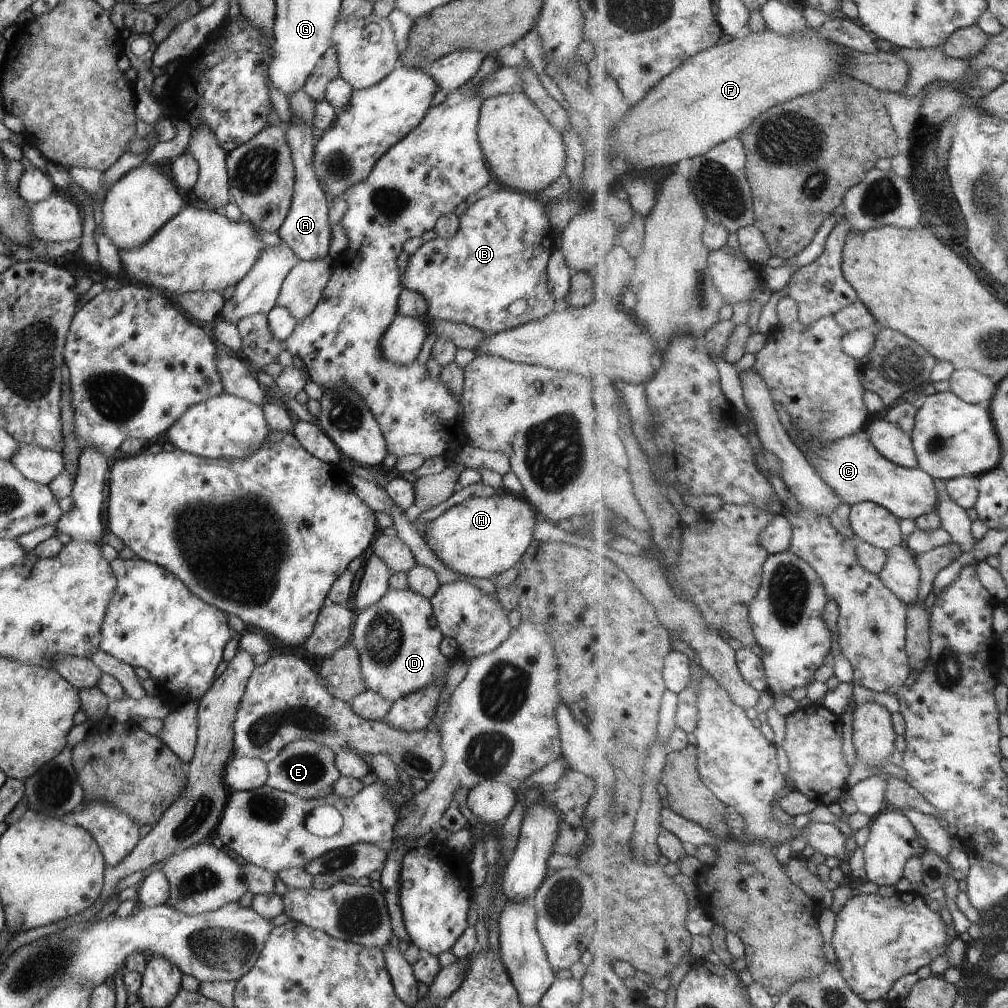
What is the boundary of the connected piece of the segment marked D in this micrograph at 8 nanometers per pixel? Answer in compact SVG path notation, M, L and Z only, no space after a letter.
M388 588L377 602L357 613L350 634L350 643L358 652L359 668L366 688L383 698L388 698L389 701L394 701L431 681L436 681L441 675L445 676L449 660L448 656L440 653L438 649L442 637L429 599L409 588L403 590Z

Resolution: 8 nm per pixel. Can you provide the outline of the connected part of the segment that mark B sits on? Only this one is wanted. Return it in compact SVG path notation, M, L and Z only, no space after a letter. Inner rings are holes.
M498 190L471 202L459 216L459 228L451 238L435 237L421 243L409 256L406 269L400 274L400 285L423 296L427 303L426 314L431 319L463 323L487 335L545 316L556 309L556 302L551 298L546 281L546 264L553 251L555 236L545 214L543 201L539 197L528 198L519 192ZM514 300L525 300L527 303L525 311L517 317L506 310Z

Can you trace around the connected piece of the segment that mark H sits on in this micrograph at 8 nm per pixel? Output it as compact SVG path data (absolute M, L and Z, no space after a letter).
M515 493L466 498L428 522L425 542L436 558L457 574L477 578L494 578L503 570L519 563L520 556L533 540L531 532L537 523L533 516L534 512L526 499Z

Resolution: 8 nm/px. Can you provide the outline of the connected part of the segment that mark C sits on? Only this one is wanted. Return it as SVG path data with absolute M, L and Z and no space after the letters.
M855 433L843 437L838 441L833 441L830 445L824 445L823 443L816 445L818 440L815 437L813 437L813 440L805 440L805 442L813 450L813 452L810 452L811 456L807 458L811 466L814 466L819 476L850 506L865 501L879 503L890 510L899 520L901 518L917 520L931 511L937 510L941 495L938 494L935 479L921 468L908 469L891 462L873 446L865 433Z

